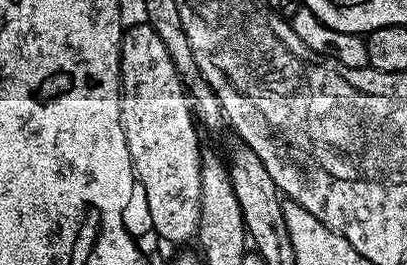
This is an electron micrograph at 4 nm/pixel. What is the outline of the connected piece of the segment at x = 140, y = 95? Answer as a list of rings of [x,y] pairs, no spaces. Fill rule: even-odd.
[[[139,23],[131,29],[129,26],[123,32],[120,71],[122,72],[120,119],[124,127],[128,155],[132,159],[134,176],[140,186],[149,228],[161,240],[163,237],[166,241],[193,242],[198,236],[200,227],[200,167],[202,166],[203,146],[198,145],[199,126],[196,124],[192,102],[186,92],[186,87],[171,57],[168,56],[168,47],[164,47],[160,35],[156,35],[156,31],[152,31],[150,25]]]

